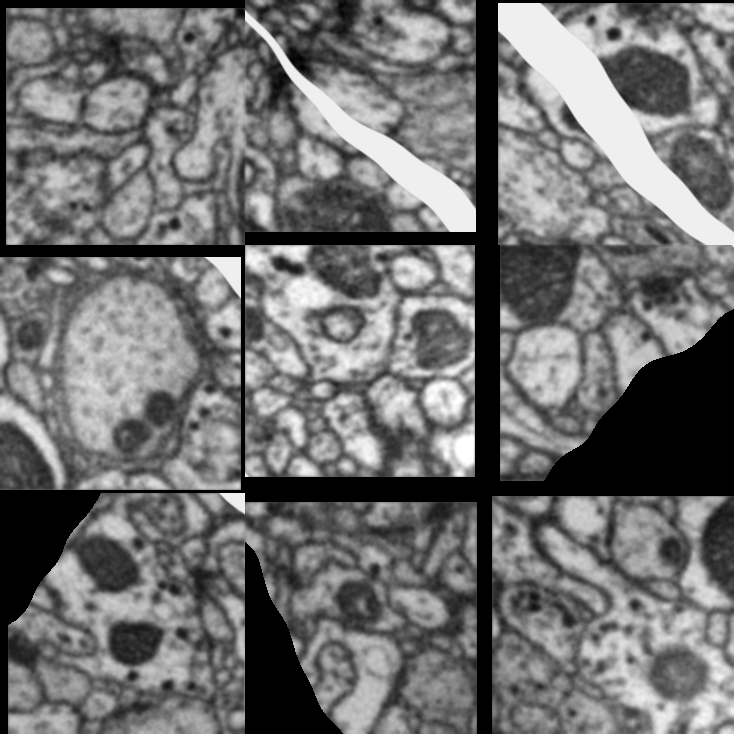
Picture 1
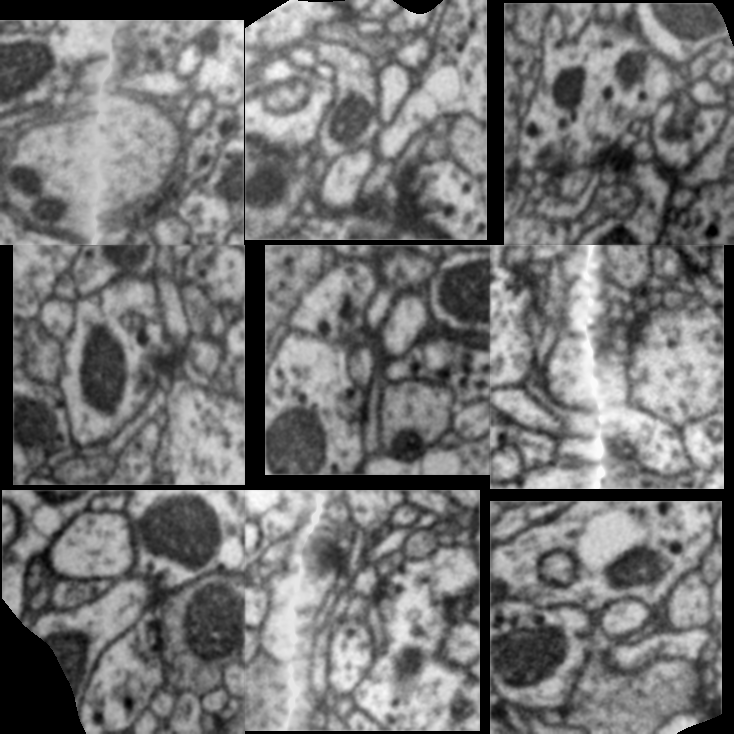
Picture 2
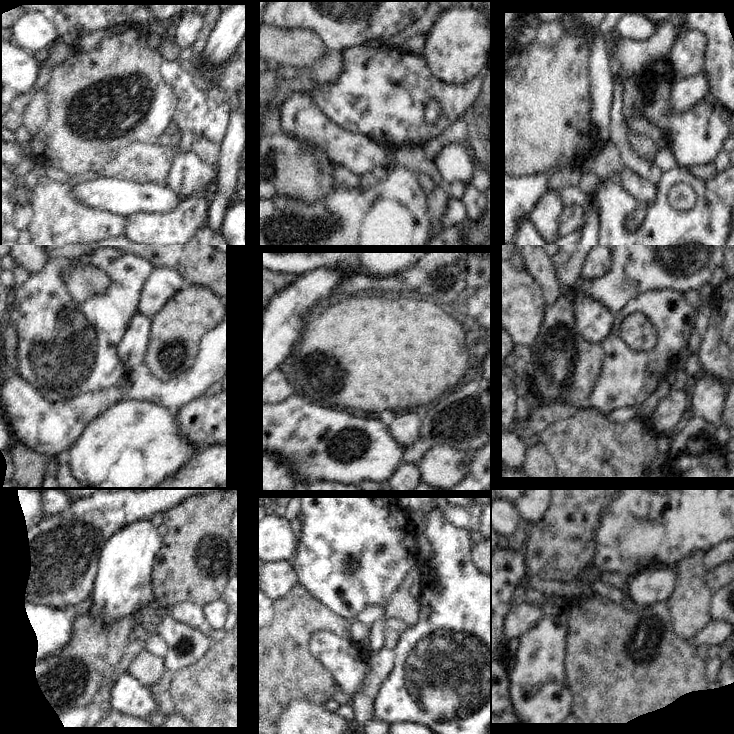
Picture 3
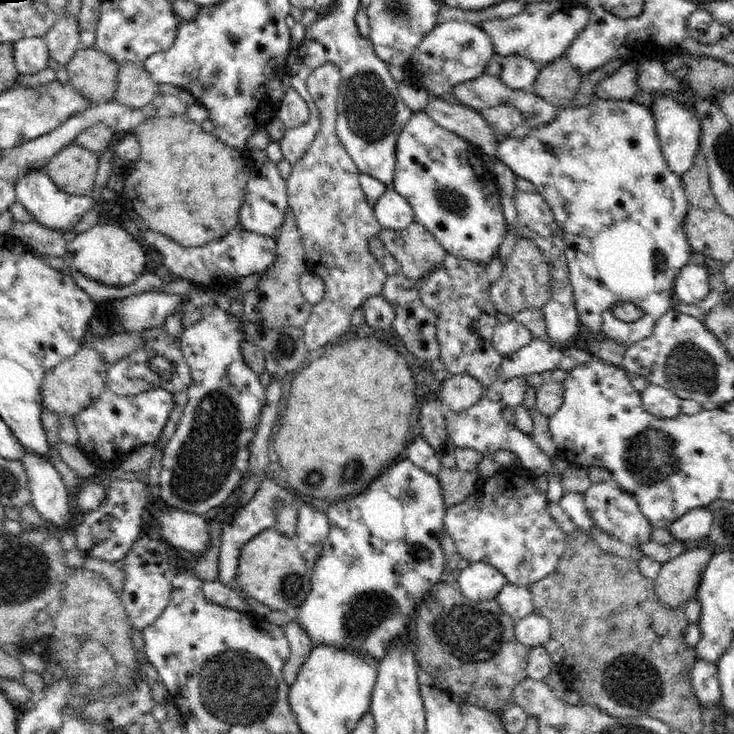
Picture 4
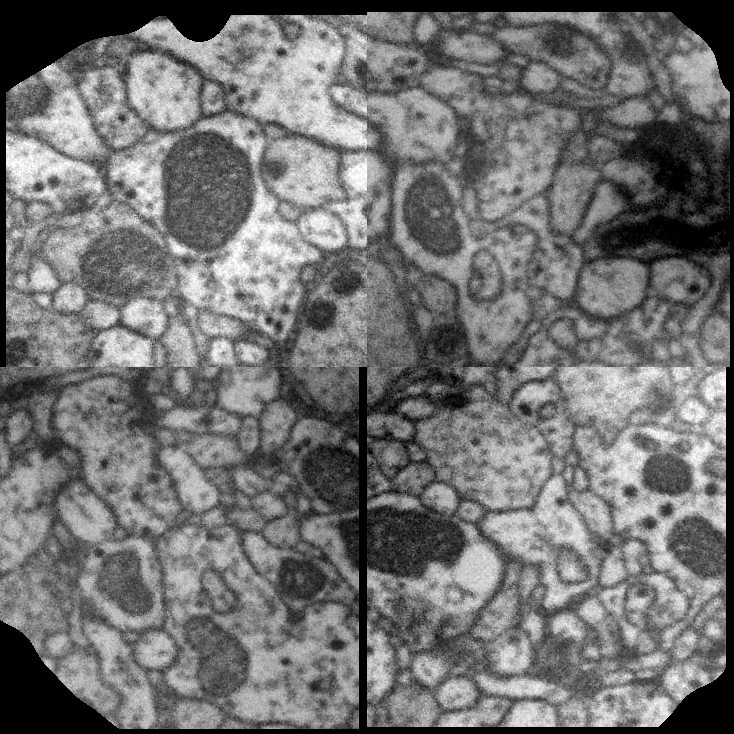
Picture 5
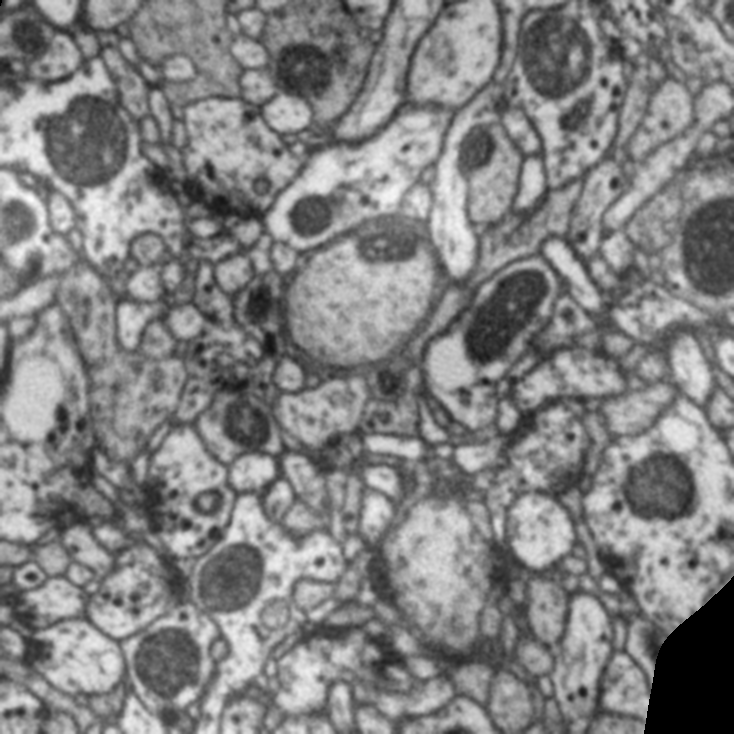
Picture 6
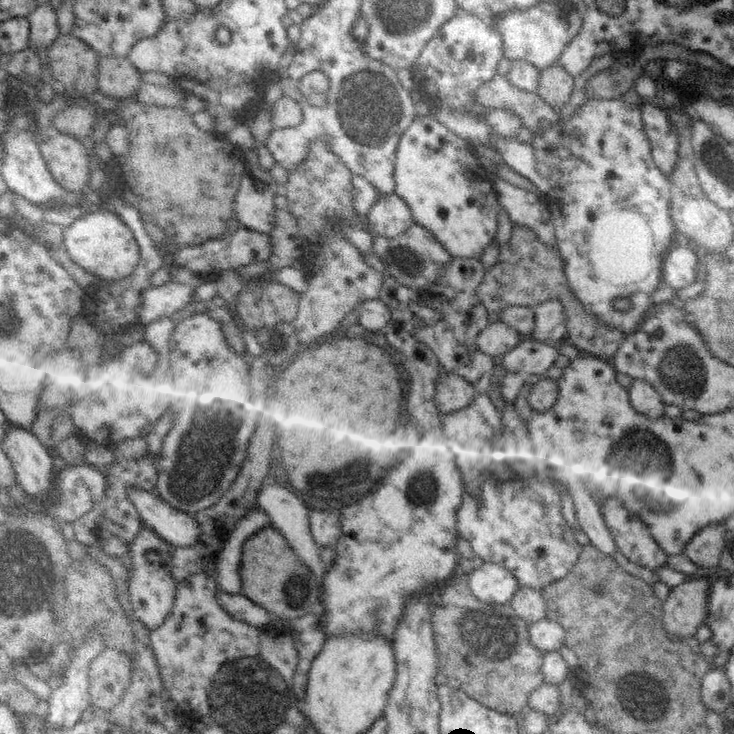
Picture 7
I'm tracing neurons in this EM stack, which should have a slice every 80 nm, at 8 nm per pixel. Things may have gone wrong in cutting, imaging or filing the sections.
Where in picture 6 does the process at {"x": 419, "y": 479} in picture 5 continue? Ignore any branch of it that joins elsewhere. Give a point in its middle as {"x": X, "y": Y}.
{"x": 233, "y": 423}

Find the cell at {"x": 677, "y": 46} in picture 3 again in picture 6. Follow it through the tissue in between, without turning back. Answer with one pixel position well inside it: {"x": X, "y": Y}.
{"x": 375, "y": 728}

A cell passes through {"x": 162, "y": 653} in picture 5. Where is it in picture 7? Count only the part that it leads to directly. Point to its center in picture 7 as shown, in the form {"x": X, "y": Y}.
{"x": 680, "y": 270}

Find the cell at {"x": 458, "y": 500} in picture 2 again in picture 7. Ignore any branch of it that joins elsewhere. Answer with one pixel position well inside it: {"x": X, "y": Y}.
{"x": 500, "y": 339}

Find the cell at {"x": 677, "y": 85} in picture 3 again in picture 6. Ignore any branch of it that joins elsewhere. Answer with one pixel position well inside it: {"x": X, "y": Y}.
{"x": 340, "y": 701}

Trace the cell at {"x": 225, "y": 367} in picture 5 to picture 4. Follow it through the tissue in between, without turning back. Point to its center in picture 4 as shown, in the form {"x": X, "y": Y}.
{"x": 482, "y": 427}

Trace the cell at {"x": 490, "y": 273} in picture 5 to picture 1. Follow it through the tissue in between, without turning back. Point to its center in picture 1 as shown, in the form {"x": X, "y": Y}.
{"x": 166, "y": 130}

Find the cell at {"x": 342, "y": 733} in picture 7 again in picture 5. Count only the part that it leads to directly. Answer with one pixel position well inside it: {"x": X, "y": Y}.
{"x": 163, "y": 92}

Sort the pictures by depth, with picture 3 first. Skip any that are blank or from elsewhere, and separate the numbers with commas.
3, 6, 7, 4, 2, 1, 5

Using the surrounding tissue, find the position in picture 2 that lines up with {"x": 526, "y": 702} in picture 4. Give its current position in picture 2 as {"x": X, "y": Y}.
{"x": 182, "y": 709}

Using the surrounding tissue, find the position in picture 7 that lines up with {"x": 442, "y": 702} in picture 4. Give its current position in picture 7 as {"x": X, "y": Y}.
{"x": 458, "y": 702}

